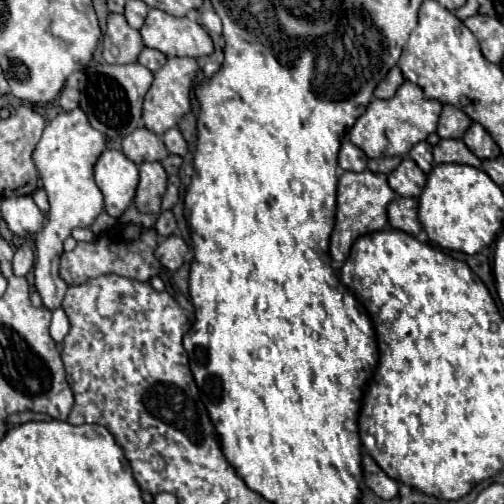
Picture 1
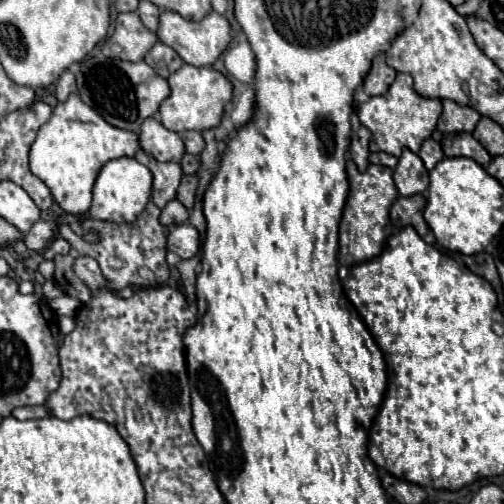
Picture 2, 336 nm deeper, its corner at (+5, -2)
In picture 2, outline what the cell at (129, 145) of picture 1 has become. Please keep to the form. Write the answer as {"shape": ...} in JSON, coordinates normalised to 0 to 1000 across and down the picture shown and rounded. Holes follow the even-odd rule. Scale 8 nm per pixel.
{"shape":[[[308,232],[288,236],[276,268],[280,296],[304,308],[312,319],[359,319],[367,308],[367,284],[355,264],[327,256]]]}

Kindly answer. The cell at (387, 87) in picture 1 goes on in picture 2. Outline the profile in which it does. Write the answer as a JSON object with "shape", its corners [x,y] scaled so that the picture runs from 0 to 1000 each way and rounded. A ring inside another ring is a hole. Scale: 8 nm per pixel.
{"shape":[[[744,113],[740,117],[740,129],[736,129],[736,141],[724,149],[720,157],[720,181],[728,188],[760,188],[772,169],[780,165],[784,157],[784,137],[776,137],[768,125],[764,125],[764,113]]]}

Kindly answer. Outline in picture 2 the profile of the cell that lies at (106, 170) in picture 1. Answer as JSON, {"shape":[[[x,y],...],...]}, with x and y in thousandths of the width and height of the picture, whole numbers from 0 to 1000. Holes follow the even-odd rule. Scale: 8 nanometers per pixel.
{"shape":[[[256,312],[224,315],[208,323],[204,335],[196,339],[196,351],[185,371],[185,407],[165,431],[224,438],[224,442],[264,442],[300,395],[300,363],[304,347],[288,327]]]}

